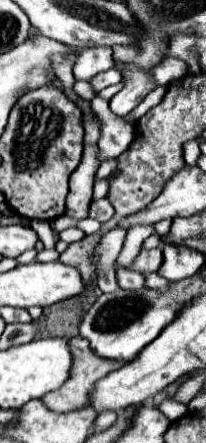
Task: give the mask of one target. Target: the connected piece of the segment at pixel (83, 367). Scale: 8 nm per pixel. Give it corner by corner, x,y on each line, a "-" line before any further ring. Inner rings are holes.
74,337
70,341
70,347
72,347
72,355
74,355
74,365
72,365
68,381
58,391
52,391
52,393
48,393
48,395
42,397
42,401
52,411
74,411
74,409
82,409
82,405
86,405
86,401
90,401
90,393
94,391
94,381
106,377
106,373
110,373
112,369
120,369
122,365
126,365
122,361
110,361
110,359
102,359
102,357
94,355
94,351
90,349
88,341
82,339
82,337

